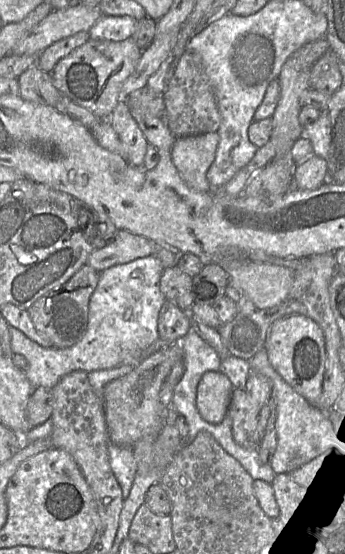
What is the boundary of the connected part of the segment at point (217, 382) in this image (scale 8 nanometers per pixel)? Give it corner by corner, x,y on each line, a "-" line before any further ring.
207,371
199,380
196,405
201,417
219,423
228,413
234,387
221,371

